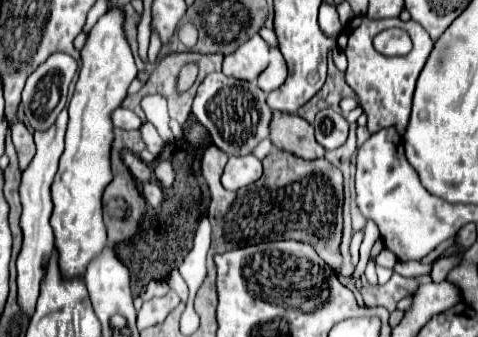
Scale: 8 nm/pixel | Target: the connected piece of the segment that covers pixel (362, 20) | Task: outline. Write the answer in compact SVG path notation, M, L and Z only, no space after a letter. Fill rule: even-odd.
M357 16L341 30L341 34L337 38L337 46L341 48L341 52L345 52L345 56L349 60L347 84L357 94L359 106L363 108L363 114L367 116L367 130L371 134L375 134L381 128L395 126L399 130L399 134L403 136L407 122L409 122L409 114L411 114L415 82L419 76L419 70L423 68L423 62L427 60L427 54L431 52L431 46L433 46L433 40L429 38L429 34L415 20L409 20L409 22L401 22L399 18L371 20L367 16ZM393 26L403 28L411 36L413 50L407 56L391 56L391 58L383 56L383 54L375 54L373 38L381 30L393 28Z

